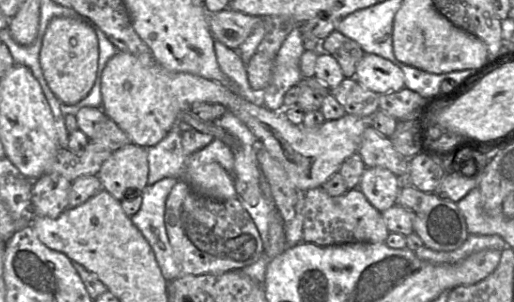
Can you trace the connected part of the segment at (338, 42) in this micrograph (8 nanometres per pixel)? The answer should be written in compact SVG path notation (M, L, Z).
M336 29L321 41L319 52L329 54L336 59L345 78L354 77L357 64L365 54L356 41Z

